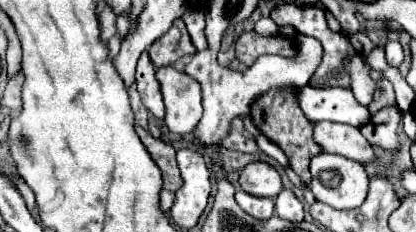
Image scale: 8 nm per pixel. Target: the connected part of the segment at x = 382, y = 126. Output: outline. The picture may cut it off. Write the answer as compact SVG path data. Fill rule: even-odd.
M387 106L379 110L363 128L363 136L369 140L371 146L381 146L383 150L397 152L399 150L399 138L397 138L397 128L399 128L399 108Z

